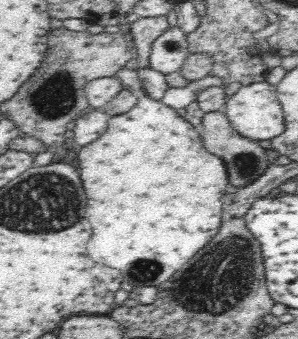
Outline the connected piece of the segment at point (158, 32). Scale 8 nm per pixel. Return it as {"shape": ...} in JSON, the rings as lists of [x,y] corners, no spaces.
{"shape":[[[154,16],[152,18],[139,18],[130,23],[130,34],[134,39],[136,52],[139,56],[139,67],[141,69],[149,66],[151,45],[162,36],[162,32],[168,30],[168,19],[166,16]]]}

